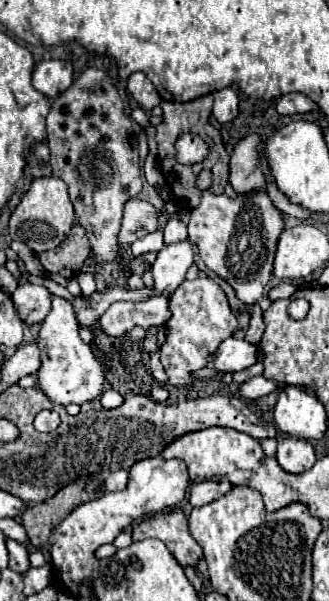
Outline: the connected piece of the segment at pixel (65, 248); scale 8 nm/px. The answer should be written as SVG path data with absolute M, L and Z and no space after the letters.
M73 225L67 239L55 251L39 253L39 261L49 273L59 273L71 279L81 273L87 255L89 255L89 241L85 229L81 225Z

